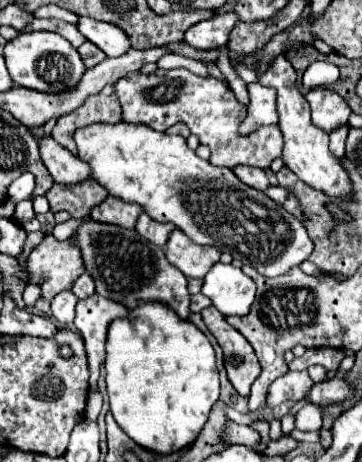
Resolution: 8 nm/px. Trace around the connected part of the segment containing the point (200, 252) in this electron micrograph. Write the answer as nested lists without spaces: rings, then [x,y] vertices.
[[[175,230],[165,246],[165,256],[187,278],[205,278],[209,268],[219,262],[221,252],[217,248],[197,246],[181,230]]]

